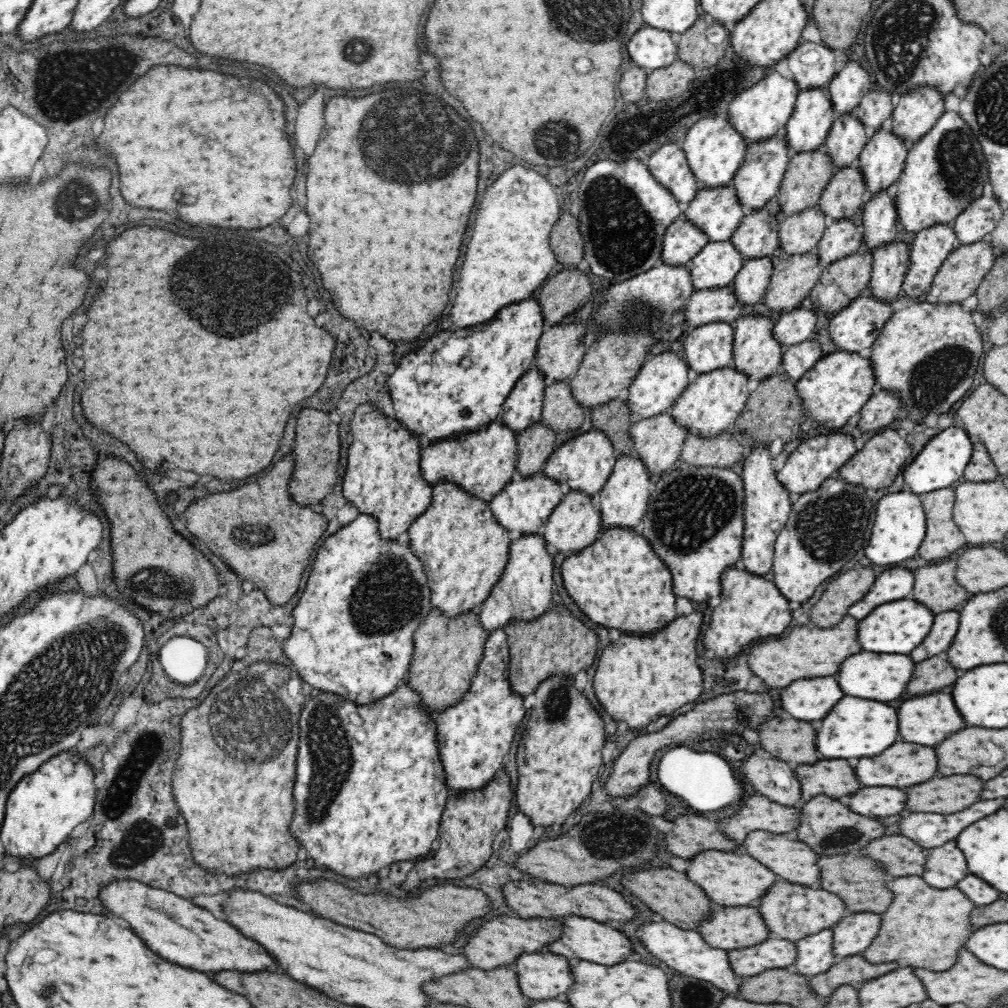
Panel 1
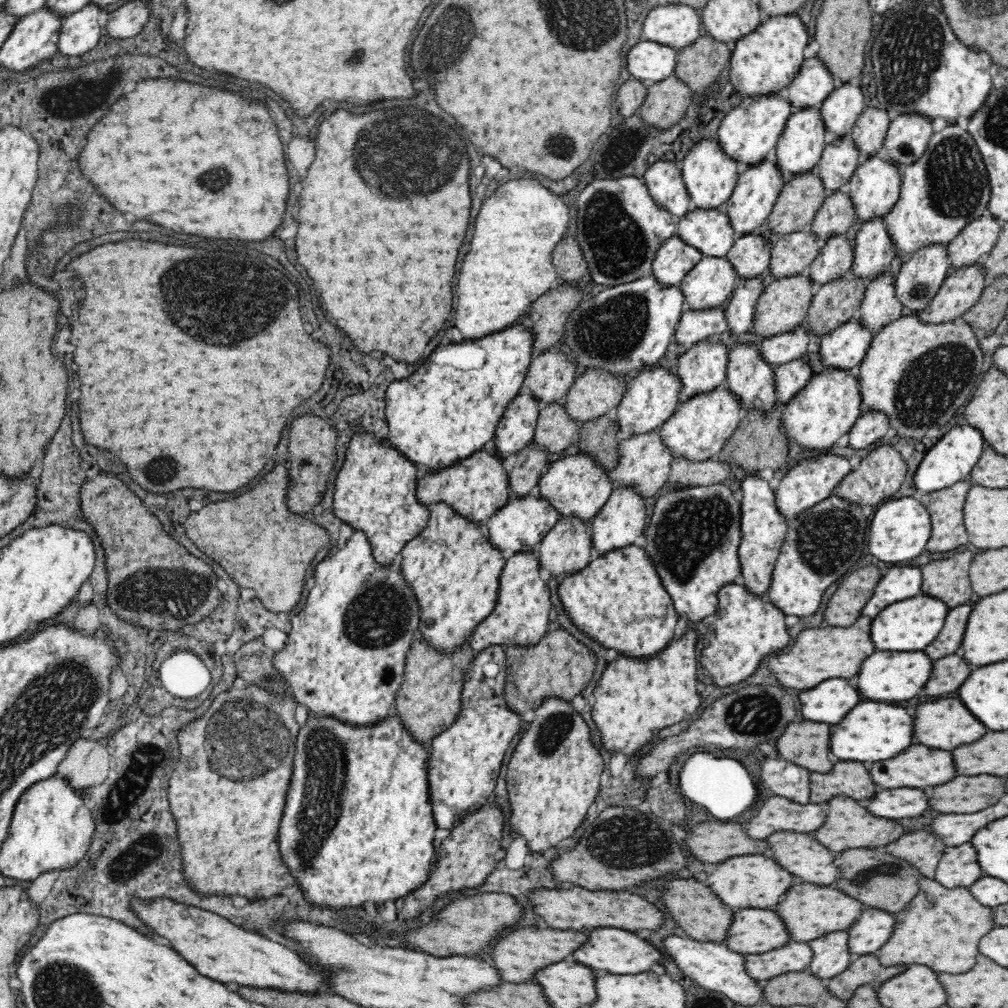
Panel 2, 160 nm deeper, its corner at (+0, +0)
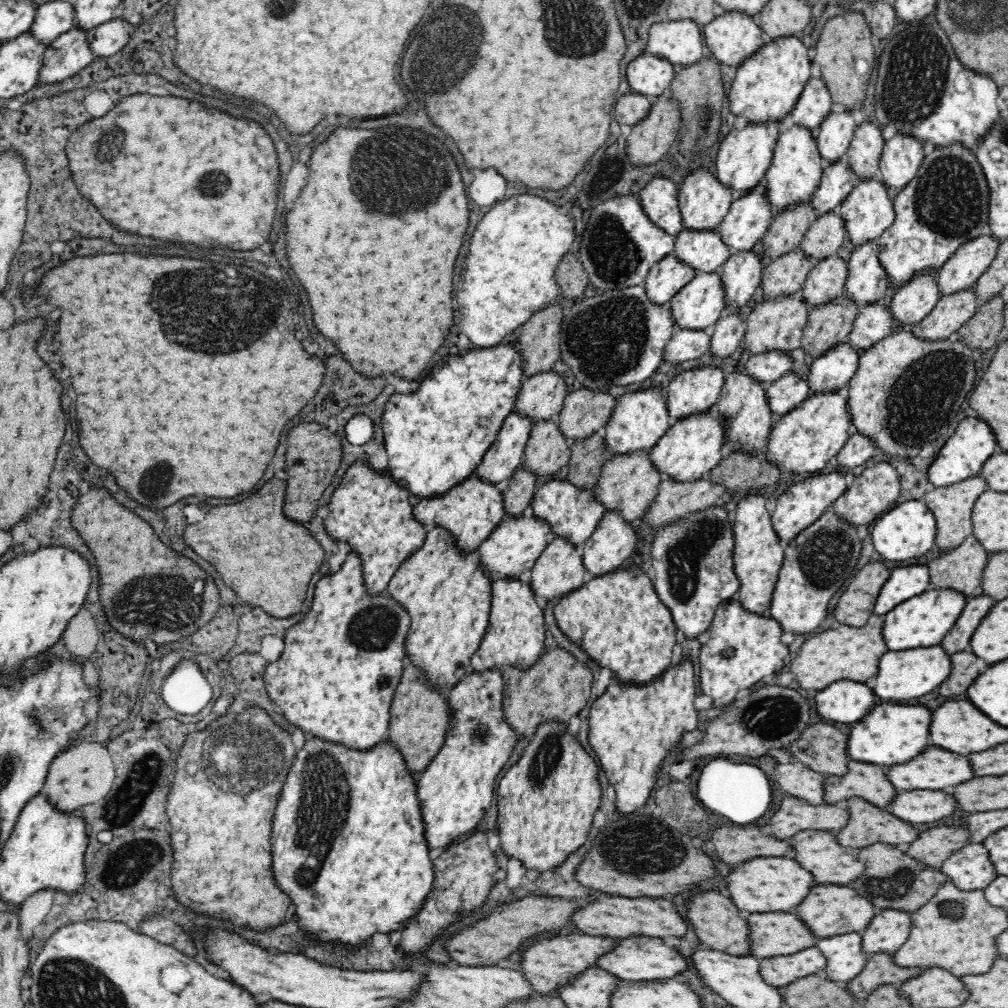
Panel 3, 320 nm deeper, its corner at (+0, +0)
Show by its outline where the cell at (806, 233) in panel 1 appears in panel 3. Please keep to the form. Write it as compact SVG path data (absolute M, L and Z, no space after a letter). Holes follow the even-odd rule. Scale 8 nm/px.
M799 248L781 257L763 271L761 278L763 301L773 301L797 294L813 270L809 259Z

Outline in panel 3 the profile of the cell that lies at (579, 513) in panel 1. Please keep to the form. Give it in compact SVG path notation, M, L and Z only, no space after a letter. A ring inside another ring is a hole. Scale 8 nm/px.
M556 537L531 568L530 588L532 588L534 596L546 600L546 603L558 604L558 601L567 594L583 587L591 578L582 563L581 555L582 546L574 547L564 539Z

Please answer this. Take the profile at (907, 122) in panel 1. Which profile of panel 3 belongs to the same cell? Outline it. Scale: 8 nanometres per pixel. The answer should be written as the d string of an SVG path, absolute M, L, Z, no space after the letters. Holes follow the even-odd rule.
M894 136L885 142L879 168L889 195L902 192L916 176L924 162L924 146L909 136Z

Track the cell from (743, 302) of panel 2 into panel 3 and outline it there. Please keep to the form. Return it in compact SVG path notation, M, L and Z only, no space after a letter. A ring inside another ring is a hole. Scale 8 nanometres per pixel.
M724 313L709 331L710 346L708 351L712 356L730 358L738 345L742 344L746 325L740 313Z

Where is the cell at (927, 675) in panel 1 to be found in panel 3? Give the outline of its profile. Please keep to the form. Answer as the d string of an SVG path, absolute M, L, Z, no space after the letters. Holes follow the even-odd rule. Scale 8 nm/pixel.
M958 652L952 656L952 660L954 660L954 670L950 678L940 686L942 696L964 694L974 684L974 680L980 676L982 672L980 666L986 668L986 664L980 658L976 658L972 652Z

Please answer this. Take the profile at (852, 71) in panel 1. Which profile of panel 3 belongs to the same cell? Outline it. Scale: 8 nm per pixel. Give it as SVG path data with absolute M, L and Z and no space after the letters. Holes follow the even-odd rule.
M834 109L822 121L822 128L818 132L815 144L824 167L834 166L839 161L845 160L856 129L852 113L848 111Z

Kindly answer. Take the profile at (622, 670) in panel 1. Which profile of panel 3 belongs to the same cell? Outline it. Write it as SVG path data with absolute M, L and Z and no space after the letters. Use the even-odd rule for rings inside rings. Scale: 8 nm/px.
M688 657L680 666L647 685L622 685L612 679L607 690L590 703L588 741L616 793L620 814L646 806L666 758L680 747L684 734L697 725L694 709L696 674Z

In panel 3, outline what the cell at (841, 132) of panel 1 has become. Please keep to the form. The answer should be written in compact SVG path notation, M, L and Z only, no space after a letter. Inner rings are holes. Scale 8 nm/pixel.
M845 160L839 161L834 166L824 167L820 186L814 192L811 201L816 218L832 211L837 212L857 183L856 175L851 172Z

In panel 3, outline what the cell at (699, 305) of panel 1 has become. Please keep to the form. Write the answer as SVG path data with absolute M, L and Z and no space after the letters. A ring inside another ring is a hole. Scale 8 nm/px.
M676 329L665 346L663 360L669 365L676 365L686 360L700 358L710 346L709 331Z

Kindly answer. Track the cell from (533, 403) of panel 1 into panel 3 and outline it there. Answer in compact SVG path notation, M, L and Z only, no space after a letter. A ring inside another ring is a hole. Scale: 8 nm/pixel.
M518 412L509 414L496 440L475 470L478 479L492 485L497 485L507 478L510 480L522 465L524 448L532 427L533 423L528 417L518 415Z

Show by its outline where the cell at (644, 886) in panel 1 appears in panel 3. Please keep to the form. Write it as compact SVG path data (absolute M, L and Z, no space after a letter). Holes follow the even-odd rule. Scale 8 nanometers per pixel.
M700 892L688 900L688 920L702 942L703 947L728 953L732 956L748 956L751 954L750 930L748 922L740 916L738 908L732 904L730 898L718 892Z

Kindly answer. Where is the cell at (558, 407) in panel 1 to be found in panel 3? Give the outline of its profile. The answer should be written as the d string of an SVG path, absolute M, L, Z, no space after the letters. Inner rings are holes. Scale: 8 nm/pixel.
M557 419L534 422L521 466L537 477L558 475L569 463L569 445L558 428Z

